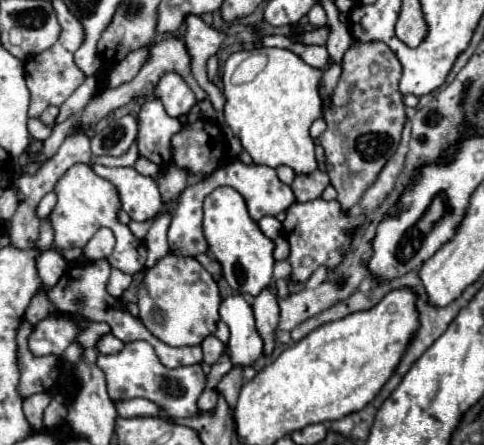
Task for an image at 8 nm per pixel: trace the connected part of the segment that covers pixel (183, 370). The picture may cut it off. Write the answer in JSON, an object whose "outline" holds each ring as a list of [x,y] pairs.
{"outline":[[[147,341],[127,343],[127,347],[115,355],[99,355],[97,365],[105,373],[107,391],[113,401],[143,397],[143,399],[159,403],[163,407],[161,417],[171,417],[171,419],[193,417],[197,413],[197,399],[207,383],[207,377],[201,365],[175,367],[175,369],[161,365],[161,361],[155,355],[155,349]]]}

